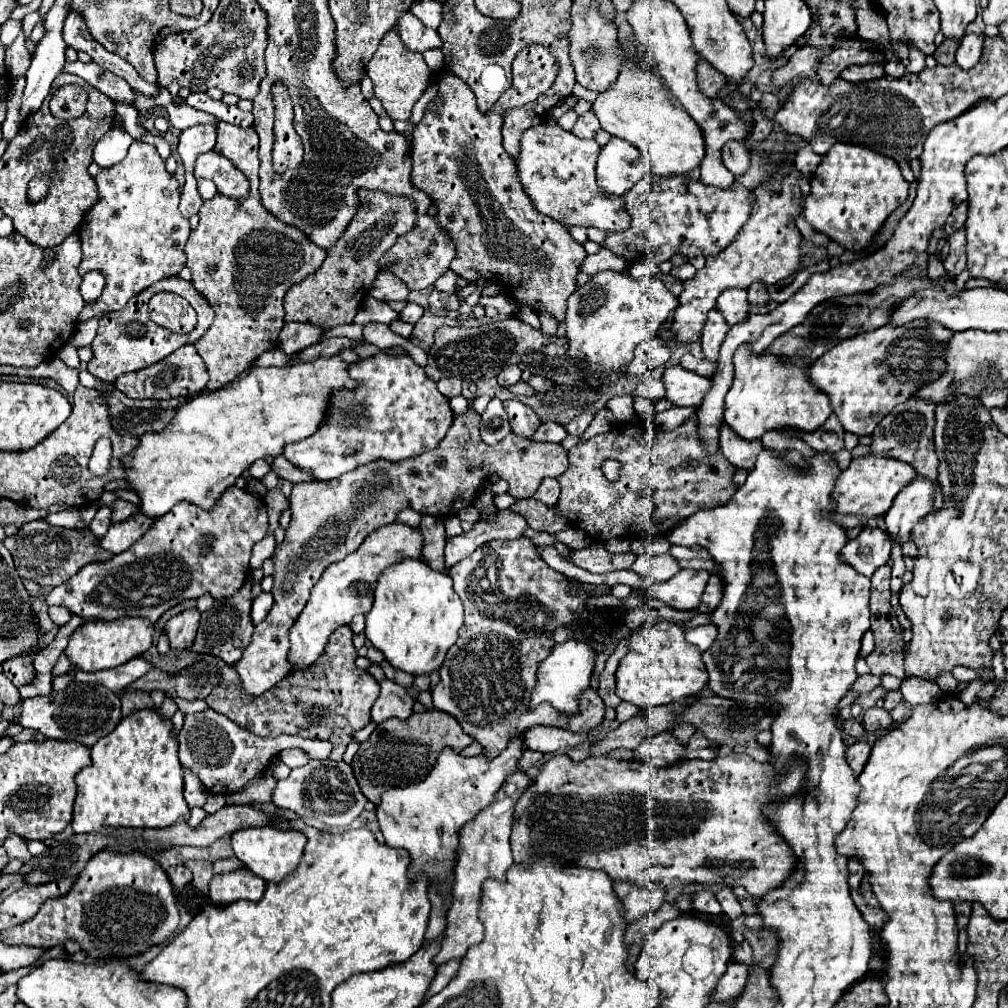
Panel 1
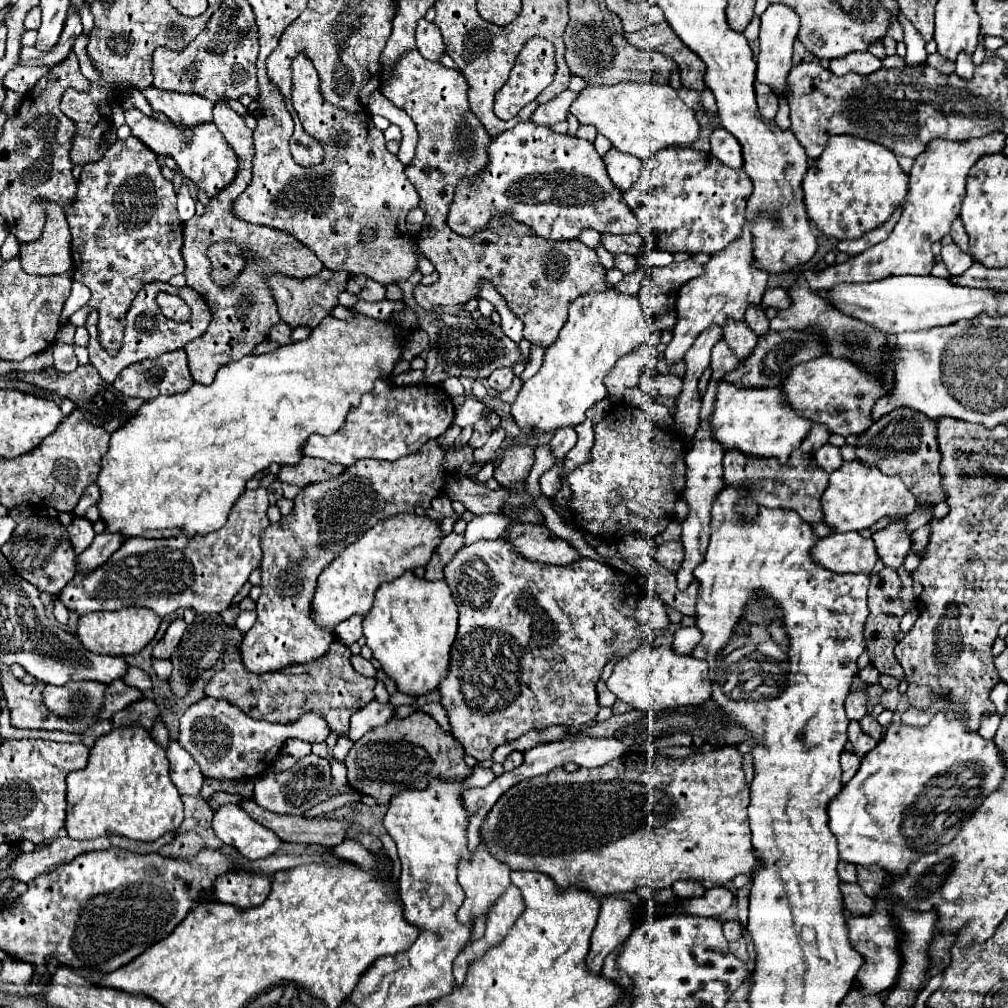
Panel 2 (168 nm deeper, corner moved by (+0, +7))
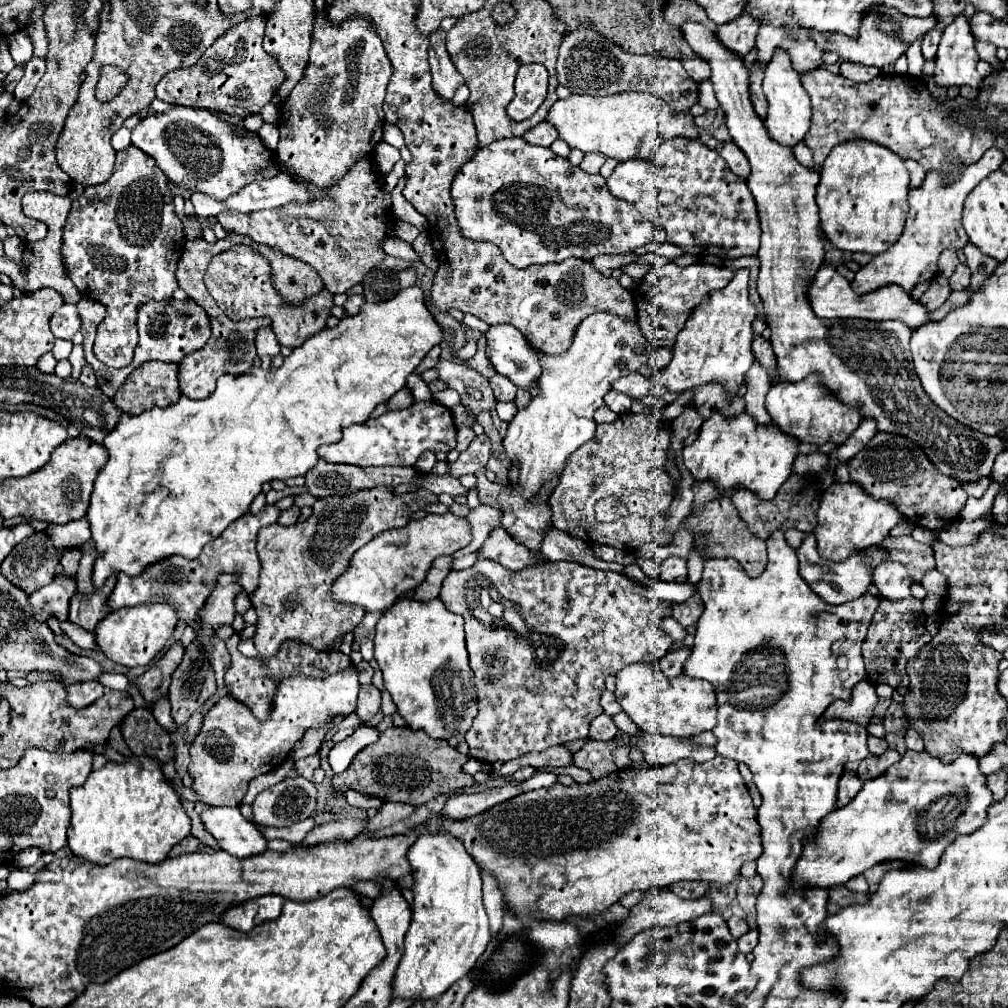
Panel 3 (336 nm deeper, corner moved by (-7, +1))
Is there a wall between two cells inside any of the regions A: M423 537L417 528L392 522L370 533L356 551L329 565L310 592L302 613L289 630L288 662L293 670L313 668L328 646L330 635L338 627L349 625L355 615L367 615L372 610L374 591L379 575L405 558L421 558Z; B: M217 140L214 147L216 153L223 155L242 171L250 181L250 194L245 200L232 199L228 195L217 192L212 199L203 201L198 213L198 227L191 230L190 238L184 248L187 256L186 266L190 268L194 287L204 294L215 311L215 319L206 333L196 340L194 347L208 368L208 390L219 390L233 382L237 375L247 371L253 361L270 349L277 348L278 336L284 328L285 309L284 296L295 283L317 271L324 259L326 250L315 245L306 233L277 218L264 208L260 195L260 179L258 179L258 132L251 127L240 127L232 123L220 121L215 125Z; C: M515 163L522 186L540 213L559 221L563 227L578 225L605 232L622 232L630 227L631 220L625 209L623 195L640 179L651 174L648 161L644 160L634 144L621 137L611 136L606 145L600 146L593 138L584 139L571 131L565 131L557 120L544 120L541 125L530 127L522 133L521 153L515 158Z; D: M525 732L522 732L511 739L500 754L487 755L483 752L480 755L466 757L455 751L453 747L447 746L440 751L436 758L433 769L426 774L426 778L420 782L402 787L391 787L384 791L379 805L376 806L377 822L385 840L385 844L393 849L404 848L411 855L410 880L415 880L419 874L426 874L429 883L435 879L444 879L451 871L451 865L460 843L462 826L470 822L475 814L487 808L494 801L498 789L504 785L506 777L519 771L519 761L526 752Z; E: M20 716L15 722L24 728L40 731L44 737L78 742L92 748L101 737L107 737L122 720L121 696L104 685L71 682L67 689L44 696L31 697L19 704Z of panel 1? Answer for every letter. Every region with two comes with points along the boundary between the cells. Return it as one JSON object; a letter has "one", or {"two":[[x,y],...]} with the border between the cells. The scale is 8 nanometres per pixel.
{"A":"one","B":"one","C":{"two":[[601,146],[594,167],[596,183],[611,195],[622,196]]},"D":"one","E":"one"}

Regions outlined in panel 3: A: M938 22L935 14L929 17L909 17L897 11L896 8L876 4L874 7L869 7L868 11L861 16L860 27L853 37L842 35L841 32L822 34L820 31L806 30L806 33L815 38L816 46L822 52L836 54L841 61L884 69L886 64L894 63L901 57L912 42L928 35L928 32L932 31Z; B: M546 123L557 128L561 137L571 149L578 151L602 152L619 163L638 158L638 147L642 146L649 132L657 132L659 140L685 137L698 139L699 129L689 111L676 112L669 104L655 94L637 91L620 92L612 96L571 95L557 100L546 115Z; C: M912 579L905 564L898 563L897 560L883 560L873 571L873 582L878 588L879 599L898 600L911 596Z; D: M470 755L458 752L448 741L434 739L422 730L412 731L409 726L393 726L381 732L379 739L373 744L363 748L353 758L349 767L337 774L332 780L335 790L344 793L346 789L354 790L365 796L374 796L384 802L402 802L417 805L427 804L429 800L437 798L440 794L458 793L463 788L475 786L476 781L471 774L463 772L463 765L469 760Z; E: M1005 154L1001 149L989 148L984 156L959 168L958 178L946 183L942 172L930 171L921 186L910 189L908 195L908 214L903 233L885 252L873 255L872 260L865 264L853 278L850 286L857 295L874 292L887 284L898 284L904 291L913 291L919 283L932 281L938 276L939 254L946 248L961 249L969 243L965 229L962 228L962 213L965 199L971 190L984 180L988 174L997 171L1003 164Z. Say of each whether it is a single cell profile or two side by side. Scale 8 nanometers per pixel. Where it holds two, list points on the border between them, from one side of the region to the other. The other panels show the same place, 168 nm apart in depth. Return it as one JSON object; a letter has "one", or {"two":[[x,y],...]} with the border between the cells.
{"A":"one","B":"one","C":"one","D":"one","E":"one"}

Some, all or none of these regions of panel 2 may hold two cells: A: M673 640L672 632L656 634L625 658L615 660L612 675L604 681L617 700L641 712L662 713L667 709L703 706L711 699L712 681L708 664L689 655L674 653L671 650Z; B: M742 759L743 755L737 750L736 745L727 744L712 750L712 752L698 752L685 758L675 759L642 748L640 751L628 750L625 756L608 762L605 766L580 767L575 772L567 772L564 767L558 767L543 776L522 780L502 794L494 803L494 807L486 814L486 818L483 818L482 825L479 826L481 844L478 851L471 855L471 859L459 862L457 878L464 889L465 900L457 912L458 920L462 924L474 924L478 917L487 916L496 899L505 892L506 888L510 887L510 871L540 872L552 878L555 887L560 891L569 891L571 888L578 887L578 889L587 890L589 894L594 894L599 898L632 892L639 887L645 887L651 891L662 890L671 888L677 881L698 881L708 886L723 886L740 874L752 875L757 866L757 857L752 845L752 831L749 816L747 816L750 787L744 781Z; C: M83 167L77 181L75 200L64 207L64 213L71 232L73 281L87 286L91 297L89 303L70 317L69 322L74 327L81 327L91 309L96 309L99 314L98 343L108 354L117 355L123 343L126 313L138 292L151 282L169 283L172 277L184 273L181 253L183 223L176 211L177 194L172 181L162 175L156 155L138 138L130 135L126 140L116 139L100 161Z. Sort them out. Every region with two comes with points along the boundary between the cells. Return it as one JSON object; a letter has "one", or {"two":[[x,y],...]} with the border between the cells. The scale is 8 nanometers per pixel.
{"A":"one","B":{"two":[[481,843],[493,857],[502,861],[511,870]]},"C":"one"}

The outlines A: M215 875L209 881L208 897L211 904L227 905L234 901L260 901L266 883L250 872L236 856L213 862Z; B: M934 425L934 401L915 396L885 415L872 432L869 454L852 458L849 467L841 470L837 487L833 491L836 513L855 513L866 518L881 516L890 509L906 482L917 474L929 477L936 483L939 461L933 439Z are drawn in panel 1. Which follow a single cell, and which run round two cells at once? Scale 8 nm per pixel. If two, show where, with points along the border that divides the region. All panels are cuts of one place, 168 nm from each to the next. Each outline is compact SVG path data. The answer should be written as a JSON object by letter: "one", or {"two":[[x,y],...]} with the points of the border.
{"A":{"two":[[245,866],[230,870],[215,874]]},"B":{"two":[[869,451],[883,453],[886,456],[904,460],[913,467],[916,474]]}}

